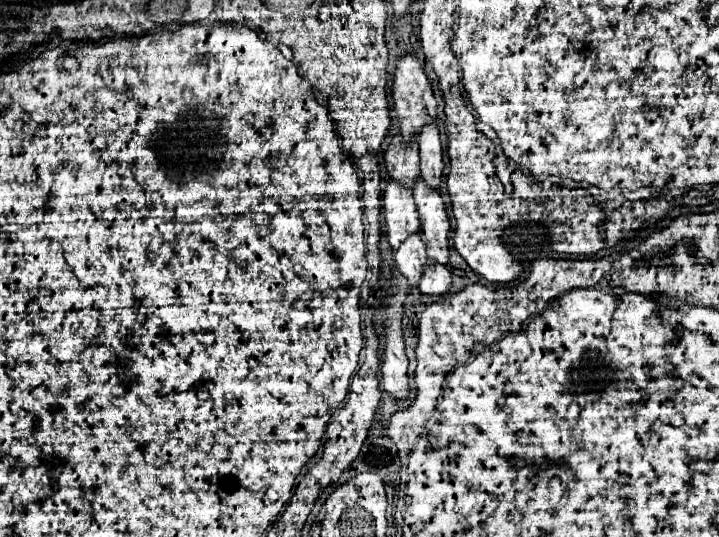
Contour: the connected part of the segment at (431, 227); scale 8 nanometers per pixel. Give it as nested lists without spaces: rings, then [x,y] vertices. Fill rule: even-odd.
[[[417,180],[413,186],[413,196],[419,212],[419,234],[427,248],[427,256],[443,266],[449,264],[449,216],[445,212],[443,196]]]

